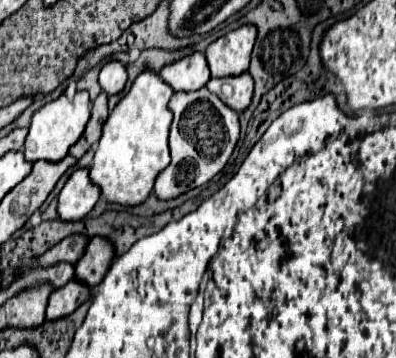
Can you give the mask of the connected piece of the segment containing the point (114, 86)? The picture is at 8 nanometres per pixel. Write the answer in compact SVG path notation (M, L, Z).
M111 61L101 69L99 83L107 95L117 95L123 91L123 87L127 83L127 69L121 63Z

